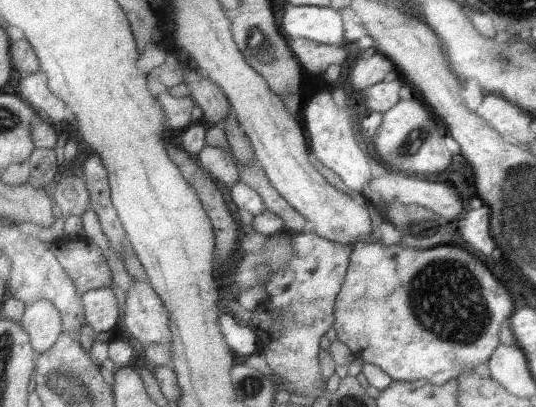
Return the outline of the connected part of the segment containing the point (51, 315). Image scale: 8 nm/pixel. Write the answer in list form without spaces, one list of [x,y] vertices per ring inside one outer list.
[[[36,300],[34,304],[28,304],[20,326],[26,330],[30,338],[30,348],[36,356],[48,352],[64,330],[62,316],[50,300]]]

